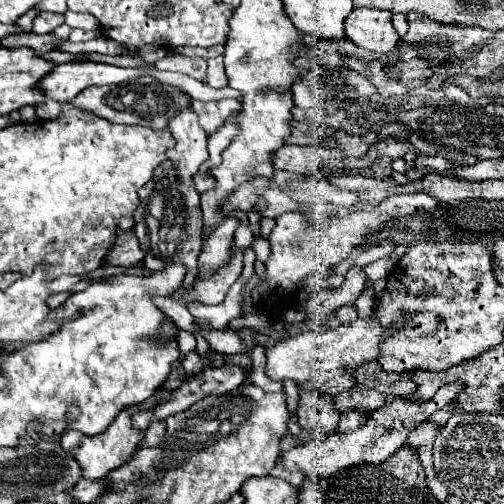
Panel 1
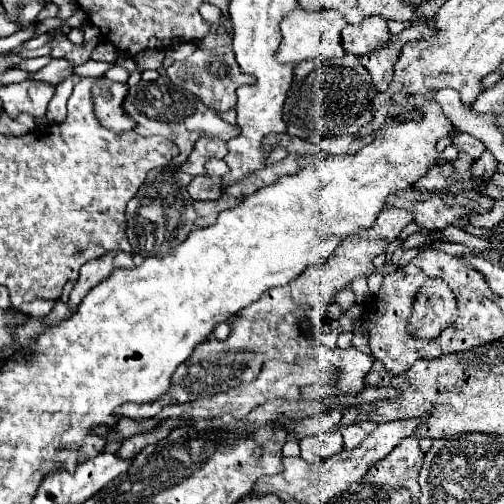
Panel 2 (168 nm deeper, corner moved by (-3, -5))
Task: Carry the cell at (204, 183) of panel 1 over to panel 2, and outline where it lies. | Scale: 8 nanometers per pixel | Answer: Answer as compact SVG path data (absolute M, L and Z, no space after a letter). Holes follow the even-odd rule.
M209 175L195 177L187 185L187 191L195 201L217 201L221 197L221 193L223 193L221 179L219 177L209 177Z

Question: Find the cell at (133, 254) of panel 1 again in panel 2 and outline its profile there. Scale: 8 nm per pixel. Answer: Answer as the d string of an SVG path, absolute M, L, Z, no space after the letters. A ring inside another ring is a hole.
M107 253L101 259L93 259L89 263L85 263L81 267L81 275L71 291L71 299L69 299L69 307L71 311L77 309L81 297L85 297L85 293L89 289L93 289L93 285L99 285L103 279L107 279L115 267L133 267L133 257L125 255L125 253Z

